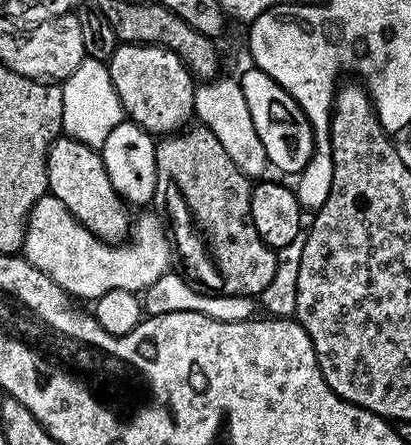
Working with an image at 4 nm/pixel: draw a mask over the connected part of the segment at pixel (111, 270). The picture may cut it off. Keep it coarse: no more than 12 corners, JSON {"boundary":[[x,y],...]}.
{"boundary":[[40,198],[23,256],[66,294],[140,295],[170,273],[156,213],[105,242]]}

